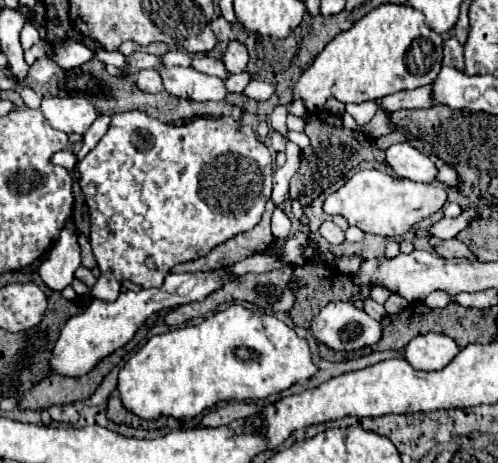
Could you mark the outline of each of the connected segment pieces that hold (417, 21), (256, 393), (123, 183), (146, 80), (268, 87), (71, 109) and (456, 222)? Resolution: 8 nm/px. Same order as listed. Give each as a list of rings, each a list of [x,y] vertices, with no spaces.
[[[382,4],[326,44],[312,66],[296,80],[292,100],[302,100],[312,114],[318,114],[332,96],[346,104],[360,104],[400,90],[432,84],[442,66],[440,44],[442,36],[426,26],[422,12],[408,6]]]
[[[232,304],[232,306],[228,306],[226,310],[212,314],[210,318],[206,318],[206,320],[204,320],[202,324],[198,324],[198,326],[174,328],[174,330],[170,330],[170,332],[166,332],[166,334],[152,336],[152,338],[148,340],[148,344],[144,344],[144,346],[120,368],[116,390],[120,392],[122,406],[124,406],[126,410],[132,410],[132,412],[134,412],[138,418],[142,418],[142,420],[156,420],[156,418],[160,418],[160,416],[172,416],[172,418],[176,418],[176,420],[186,422],[186,420],[196,418],[196,416],[202,414],[204,410],[212,408],[212,406],[214,406],[216,402],[220,402],[220,400],[230,402],[230,400],[260,400],[260,398],[268,398],[270,394],[280,394],[282,390],[290,388],[290,386],[292,386],[294,382],[298,382],[298,380],[308,380],[314,372],[316,372],[316,366],[314,366],[312,358],[310,358],[308,342],[302,340],[302,338],[298,338],[296,332],[294,332],[292,328],[288,328],[284,322],[280,322],[280,320],[274,318],[274,316],[268,316],[268,314],[264,314],[264,312],[252,312],[252,310],[244,308],[242,304]]]
[[[114,114],[108,132],[102,136],[102,140],[96,144],[94,150],[90,150],[84,160],[80,162],[80,186],[82,192],[86,196],[86,204],[90,208],[90,222],[92,222],[92,232],[90,232],[90,242],[92,242],[92,252],[96,256],[98,268],[100,268],[100,278],[94,284],[94,288],[90,290],[90,294],[98,300],[116,300],[118,288],[122,280],[132,280],[134,284],[142,286],[142,288],[154,288],[160,286],[166,278],[166,274],[182,262],[190,262],[196,260],[200,256],[206,256],[214,246],[234,238],[236,234],[248,232],[252,230],[264,212],[264,204],[270,200],[270,192],[272,192],[272,172],[274,172],[274,164],[272,164],[272,156],[270,150],[258,140],[256,132],[250,126],[244,126],[240,122],[236,122],[230,116],[222,116],[222,118],[196,118],[190,124],[184,126],[166,126],[146,114]]]
[[[140,70],[136,76],[134,76],[134,82],[136,86],[142,90],[142,92],[162,92],[164,86],[162,86],[162,78],[156,70]]]
[[[250,80],[248,86],[242,90],[244,96],[252,98],[252,100],[268,100],[274,94],[274,86],[268,82],[258,82],[258,80]]]
[[[84,96],[44,98],[40,110],[44,112],[52,128],[62,130],[66,134],[84,134],[90,128],[90,124],[98,118],[96,108]]]
[[[466,208],[458,218],[442,218],[440,222],[428,226],[428,228],[416,228],[414,234],[416,238],[424,238],[424,236],[434,236],[434,238],[440,238],[440,240],[448,240],[448,238],[454,238],[460,230],[464,230],[476,216],[476,208]]]

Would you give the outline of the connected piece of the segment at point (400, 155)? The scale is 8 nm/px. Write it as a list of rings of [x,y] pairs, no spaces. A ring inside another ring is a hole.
[[[408,142],[392,144],[384,150],[384,156],[398,176],[408,178],[412,182],[436,182],[436,164]]]

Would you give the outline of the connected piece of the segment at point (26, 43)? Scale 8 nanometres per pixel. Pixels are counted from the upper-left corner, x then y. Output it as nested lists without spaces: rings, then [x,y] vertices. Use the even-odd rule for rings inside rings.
[[[28,22],[28,24],[22,28],[22,32],[20,32],[22,48],[24,48],[24,50],[28,50],[28,48],[32,48],[38,40],[40,40],[40,38],[38,38],[38,30]]]

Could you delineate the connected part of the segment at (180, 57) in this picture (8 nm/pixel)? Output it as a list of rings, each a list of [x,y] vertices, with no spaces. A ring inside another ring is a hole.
[[[170,50],[170,52],[162,54],[160,60],[162,60],[162,66],[190,66],[190,62],[192,62],[190,54],[180,52],[180,50]]]

